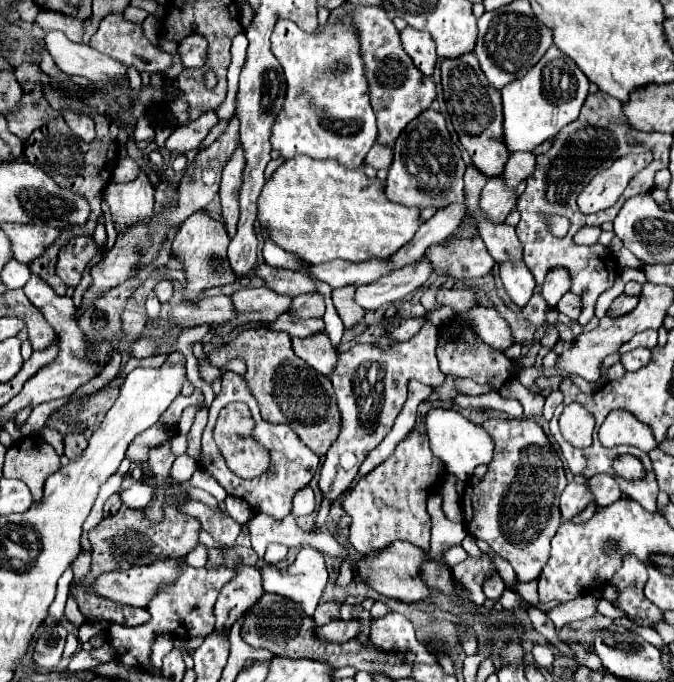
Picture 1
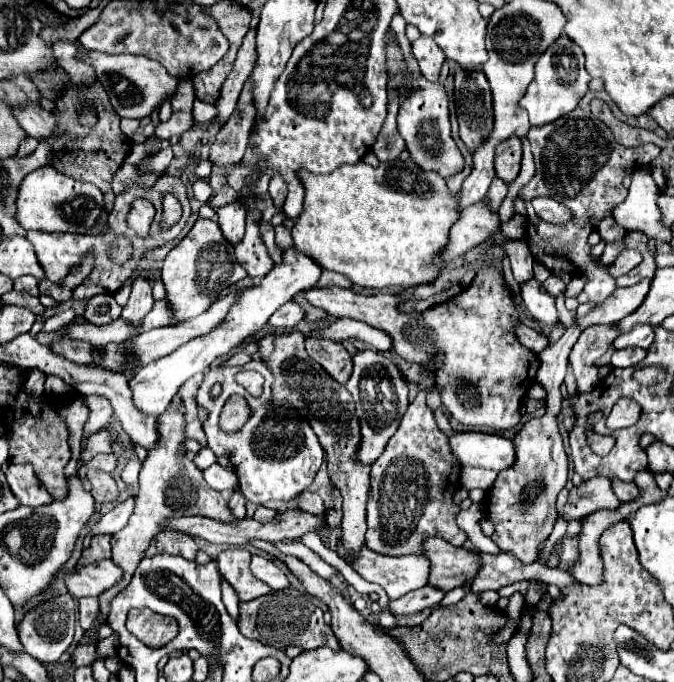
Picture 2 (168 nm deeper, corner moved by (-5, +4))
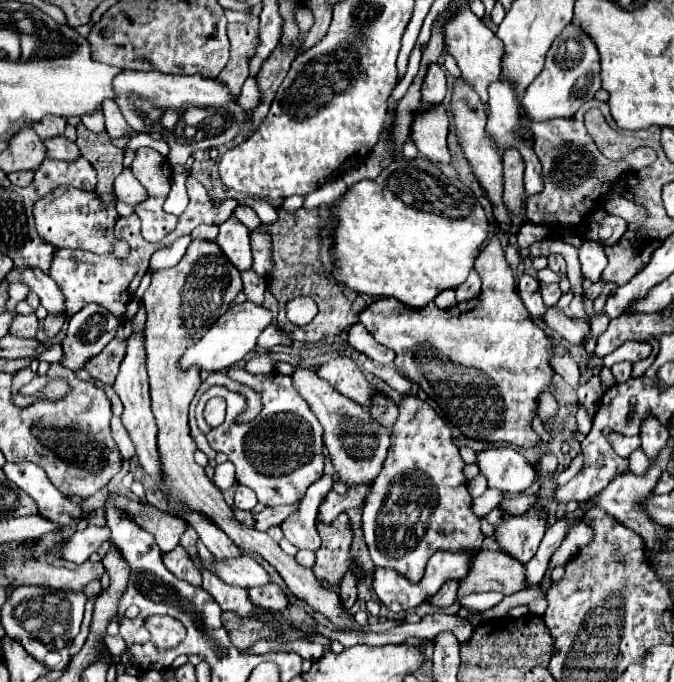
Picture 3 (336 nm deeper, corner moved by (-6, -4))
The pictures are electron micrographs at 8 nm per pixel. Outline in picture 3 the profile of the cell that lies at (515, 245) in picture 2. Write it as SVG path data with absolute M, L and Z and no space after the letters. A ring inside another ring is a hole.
M524 272L524 274L518 278L520 298L522 298L526 310L530 312L532 318L540 318L540 316L546 312L546 306L544 306L542 298L540 298L538 290L540 290L540 282L538 282L534 276L530 276L530 274Z

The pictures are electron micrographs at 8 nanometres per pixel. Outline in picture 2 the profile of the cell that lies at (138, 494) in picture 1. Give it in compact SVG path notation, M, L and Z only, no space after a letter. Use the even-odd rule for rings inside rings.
M127 498L123 502L119 502L113 510L109 510L107 514L103 514L95 524L91 524L87 528L87 534L91 536L103 536L103 534L115 534L117 530L121 530L129 516L133 514L133 506L135 506L135 500L133 498Z

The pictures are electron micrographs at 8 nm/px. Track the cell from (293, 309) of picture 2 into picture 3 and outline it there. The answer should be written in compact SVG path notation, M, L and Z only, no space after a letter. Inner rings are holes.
M270 324L270 326L260 334L258 346L260 346L260 348L274 348L274 346L286 342L286 340L290 340L290 334L284 332L284 330L280 330L278 326Z

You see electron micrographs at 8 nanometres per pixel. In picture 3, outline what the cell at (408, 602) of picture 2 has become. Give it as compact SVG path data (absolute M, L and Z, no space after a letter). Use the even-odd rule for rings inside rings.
M456 580L446 582L446 584L428 600L428 604L434 606L434 608L446 608L446 606L454 604L454 602L456 602L456 586L458 586Z

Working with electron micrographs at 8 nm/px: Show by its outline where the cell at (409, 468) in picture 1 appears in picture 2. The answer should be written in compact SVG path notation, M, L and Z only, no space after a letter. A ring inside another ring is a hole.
M425 392L409 404L385 452L371 466L371 488L367 502L367 548L387 556L423 554L423 542L439 536L453 546L463 546L467 534L457 526L455 518L461 512L453 504L459 484L461 464L451 452L447 436L439 430L433 410L425 402Z

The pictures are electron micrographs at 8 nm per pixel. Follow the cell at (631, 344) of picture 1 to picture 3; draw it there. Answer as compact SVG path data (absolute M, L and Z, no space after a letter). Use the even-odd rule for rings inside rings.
M626 342L622 344L620 348L616 348L614 352L610 352L606 358L604 358L604 366L612 366L616 362L622 362L622 360L628 360L628 362L638 362L642 358L648 358L652 354L652 346L648 342Z

